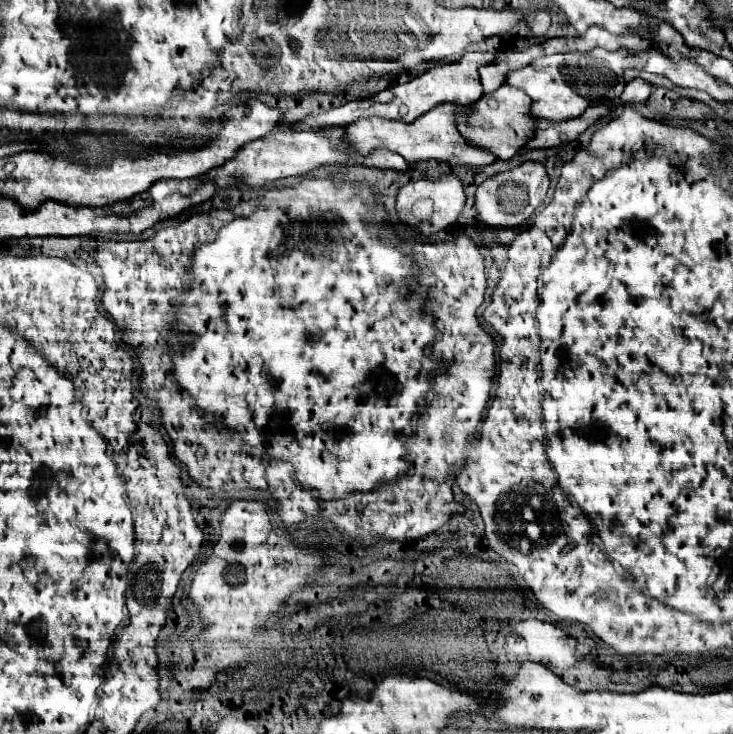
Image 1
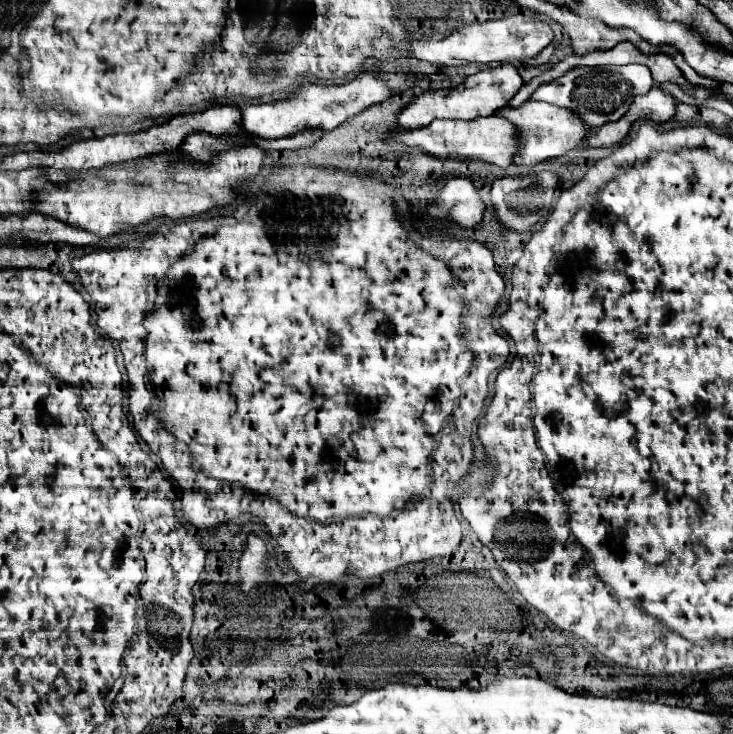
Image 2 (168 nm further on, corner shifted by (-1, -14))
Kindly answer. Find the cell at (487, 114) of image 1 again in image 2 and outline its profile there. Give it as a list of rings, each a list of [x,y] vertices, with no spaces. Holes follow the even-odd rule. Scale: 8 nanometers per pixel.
[[[528,101],[522,107],[506,107],[504,111],[498,111],[496,115],[504,115],[508,121],[516,125],[522,151],[520,155],[516,155],[514,165],[522,165],[522,167],[534,167],[540,161],[560,157],[576,149],[578,145],[582,145],[590,133],[590,127],[580,119],[580,115],[576,115],[576,111],[568,107],[540,103],[540,101]]]

